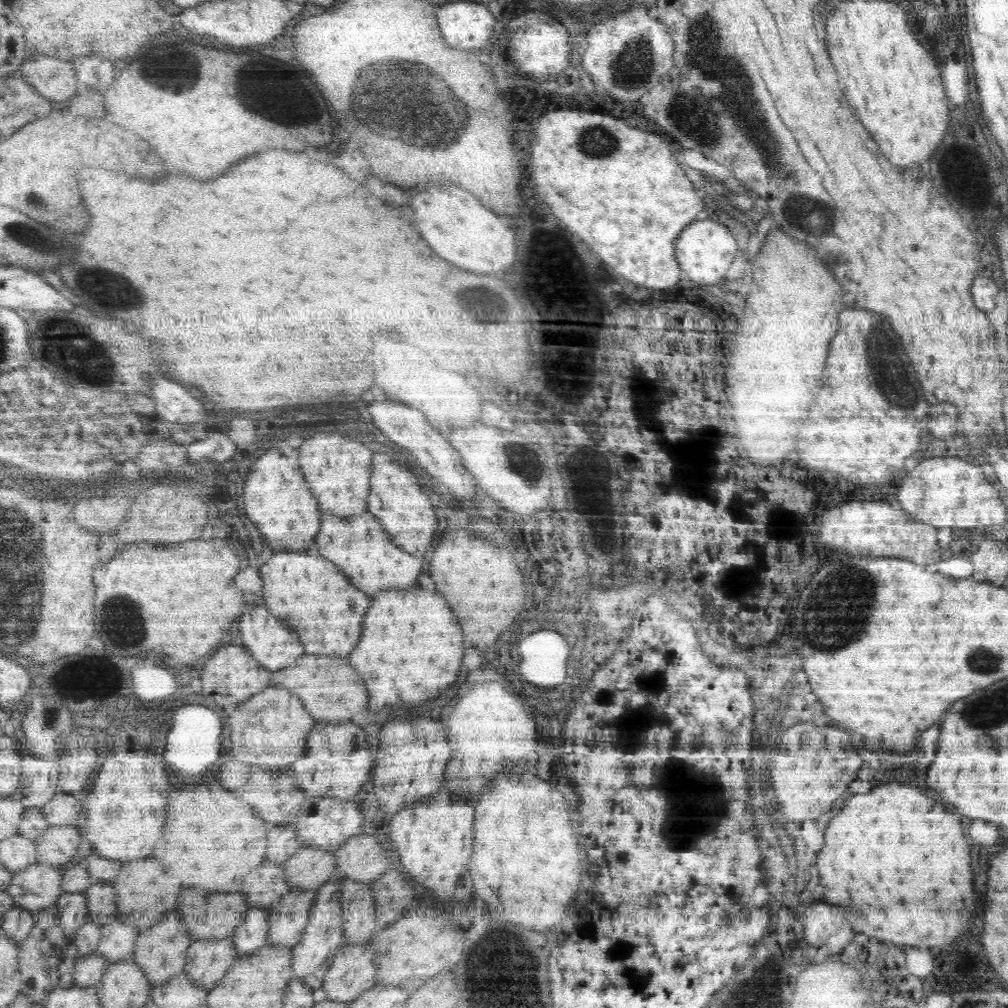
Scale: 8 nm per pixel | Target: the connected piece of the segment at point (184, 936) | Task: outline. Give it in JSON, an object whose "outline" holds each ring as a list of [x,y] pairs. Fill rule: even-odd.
{"outline":[[[176,912],[160,917],[156,924],[141,930],[132,954],[132,960],[144,971],[152,987],[166,982],[184,971],[185,960],[192,937]]]}

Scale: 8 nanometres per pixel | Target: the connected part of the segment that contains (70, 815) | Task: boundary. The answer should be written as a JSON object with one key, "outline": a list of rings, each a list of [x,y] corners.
{"outline":[[[56,793],[55,796],[44,805],[40,806],[44,818],[50,825],[80,825],[83,818],[82,804],[75,794]]]}

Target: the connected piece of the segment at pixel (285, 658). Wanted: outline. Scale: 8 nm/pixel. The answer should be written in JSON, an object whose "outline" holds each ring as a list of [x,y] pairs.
{"outline":[[[258,603],[249,608],[250,610],[246,608],[246,612],[242,612],[244,616],[240,618],[240,624],[238,624],[242,634],[242,644],[266,670],[270,672],[282,670],[306,655],[298,633],[290,626],[286,626],[286,622],[280,622],[276,616],[270,614],[267,606]]]}

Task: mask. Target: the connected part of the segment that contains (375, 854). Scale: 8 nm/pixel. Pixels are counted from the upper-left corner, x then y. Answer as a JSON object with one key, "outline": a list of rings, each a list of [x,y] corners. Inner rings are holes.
{"outline":[[[351,836],[334,852],[339,872],[356,882],[376,880],[388,870],[384,848],[376,836]]]}

